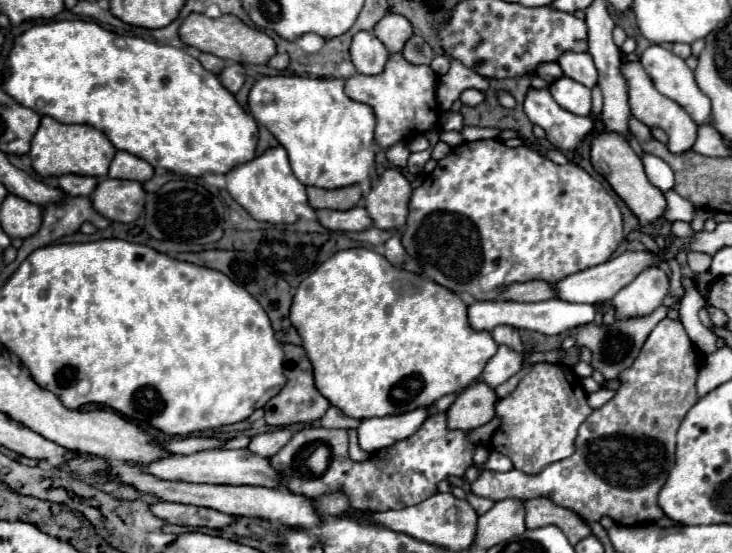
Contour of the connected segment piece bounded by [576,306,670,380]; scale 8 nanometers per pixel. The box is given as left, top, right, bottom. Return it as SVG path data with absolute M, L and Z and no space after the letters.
M660 306L656 308L652 314L642 316L642 318L630 318L630 320L616 320L610 328L604 326L596 326L596 324L588 324L582 328L576 328L576 344L588 348L592 352L592 368L600 370L604 374L604 378L618 378L618 374L632 366L632 360L638 356L642 344L646 342L648 334L654 330L654 326L666 318L670 306Z

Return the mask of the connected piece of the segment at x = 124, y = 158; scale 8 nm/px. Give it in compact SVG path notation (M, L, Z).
M122 150L116 152L116 156L114 156L112 164L110 164L110 172L108 172L110 178L138 180L138 182L150 180L152 174L154 174L154 168L146 160L134 156L130 152L122 152Z

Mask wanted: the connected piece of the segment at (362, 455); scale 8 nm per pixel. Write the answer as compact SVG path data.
M356 429L347 430L349 437L349 456L356 462L361 462L369 458L369 454L364 452L358 445L358 437Z

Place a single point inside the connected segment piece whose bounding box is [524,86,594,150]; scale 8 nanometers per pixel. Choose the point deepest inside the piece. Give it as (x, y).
(565, 130)

